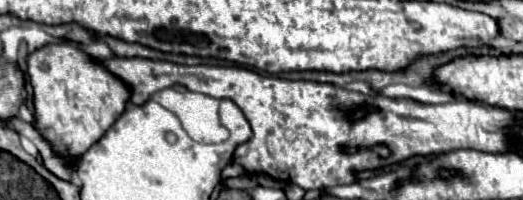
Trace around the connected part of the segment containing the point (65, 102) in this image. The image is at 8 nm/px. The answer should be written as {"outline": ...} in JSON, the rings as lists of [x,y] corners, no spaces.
{"outline":[[[46,44],[42,48],[36,48],[34,52],[28,54],[28,78],[32,84],[32,94],[34,94],[34,112],[38,116],[36,128],[42,132],[46,140],[52,142],[54,150],[60,154],[74,154],[80,156],[84,154],[94,142],[98,142],[106,128],[118,120],[118,116],[124,112],[128,100],[130,100],[130,88],[118,80],[118,76],[110,76],[102,64],[90,56],[88,52],[80,48],[72,48],[66,44]]]}

